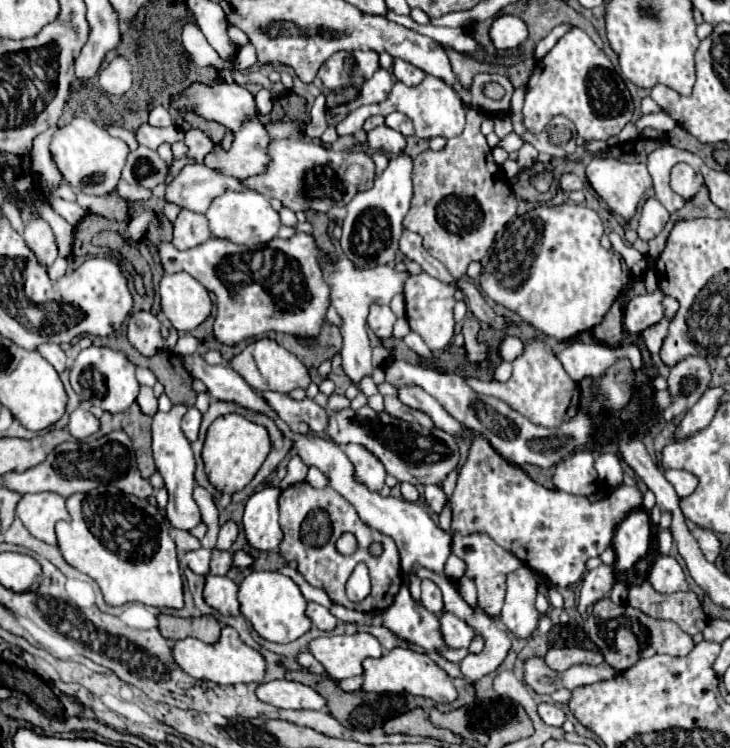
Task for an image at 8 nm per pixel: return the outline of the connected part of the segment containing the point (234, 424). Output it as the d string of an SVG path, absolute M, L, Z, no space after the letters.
M226 414L214 420L214 424L208 428L202 458L206 474L214 488L220 492L238 492L242 490L260 470L266 456L270 454L270 434L262 424L250 422L242 414Z

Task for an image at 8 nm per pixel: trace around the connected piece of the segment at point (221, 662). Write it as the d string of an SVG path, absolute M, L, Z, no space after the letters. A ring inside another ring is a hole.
M230 626L222 628L222 636L216 644L206 644L202 640L196 638L186 638L180 640L172 646L174 652L174 660L180 664L180 668L184 672L188 672L190 676L198 678L198 680L210 680L216 684L240 684L240 682L262 682L264 674L266 674L266 658L250 648L248 644L244 644L238 636L238 632Z

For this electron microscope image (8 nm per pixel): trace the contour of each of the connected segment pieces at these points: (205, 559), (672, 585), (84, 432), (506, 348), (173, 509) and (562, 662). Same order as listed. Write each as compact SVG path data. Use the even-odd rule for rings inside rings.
M192 550L192 552L186 552L186 564L190 570L194 570L196 574L208 574L208 568L210 568L210 550Z
M658 556L648 574L648 580L662 594L688 590L686 574L684 574L682 566L678 564L678 560L672 556Z
M78 408L70 414L70 422L68 422L68 430L74 438L84 440L92 434L96 434L100 430L100 420L86 408Z
M508 336L502 344L500 344L500 356L508 362L516 360L520 354L524 352L524 342L516 336Z
M178 404L172 406L170 412L156 412L154 422L152 422L152 450L154 450L154 462L158 472L162 474L168 490L168 506L166 506L166 518L174 528L184 528L190 530L196 524L200 524L200 510L196 500L192 498L192 490L196 486L194 482L194 472L196 472L196 462L192 454L192 446L186 440L184 432L180 430L182 416L186 414L186 406Z
M550 648L544 660L550 668L558 672L564 672L574 664L602 664L604 662L600 652L590 652L584 648Z

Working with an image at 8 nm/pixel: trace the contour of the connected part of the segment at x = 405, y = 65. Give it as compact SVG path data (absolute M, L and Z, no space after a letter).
M396 58L396 60L394 60L392 72L394 72L396 80L404 82L406 86L416 86L416 84L420 84L420 82L424 80L424 76L426 76L420 68L416 68L416 66L412 66L410 62L400 60L400 58Z

